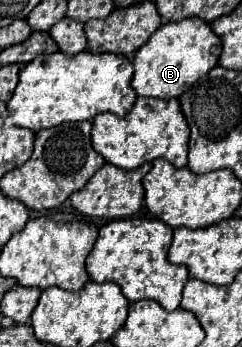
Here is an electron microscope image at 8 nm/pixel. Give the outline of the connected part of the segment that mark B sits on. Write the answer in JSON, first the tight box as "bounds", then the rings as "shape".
{"bounds":[131,16,221,100],"shape":[[[191,16],[181,22],[167,22],[147,40],[143,48],[135,52],[135,74],[131,86],[139,96],[155,96],[163,100],[179,98],[183,92],[187,92],[187,88],[217,66],[219,50],[221,40],[205,20]]]}

